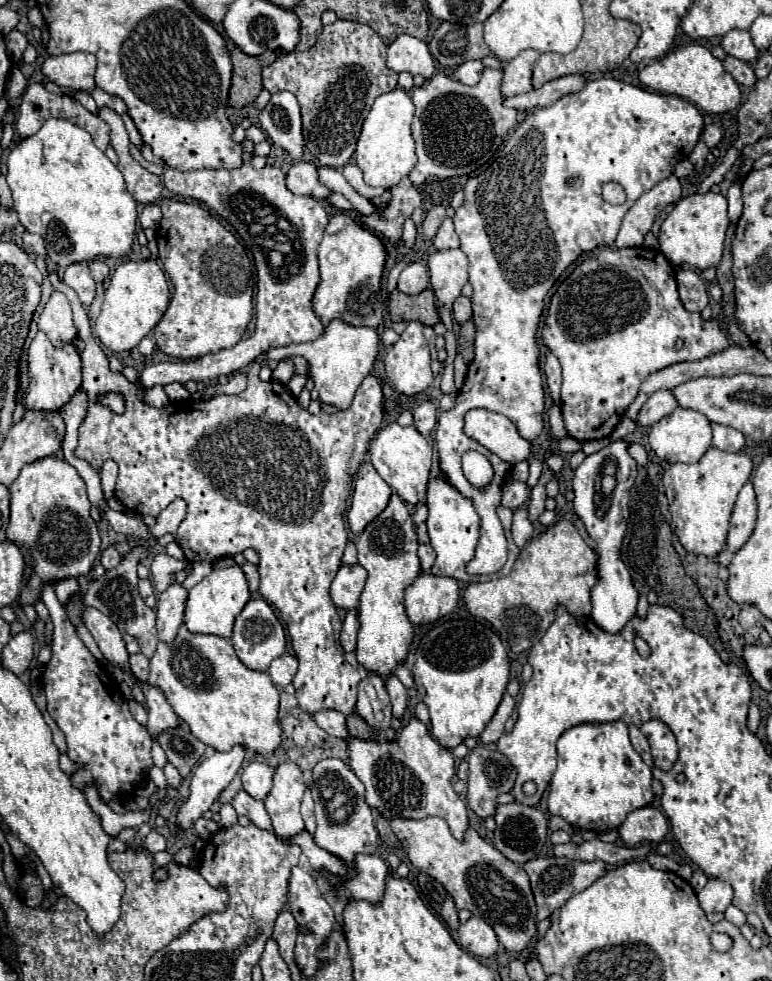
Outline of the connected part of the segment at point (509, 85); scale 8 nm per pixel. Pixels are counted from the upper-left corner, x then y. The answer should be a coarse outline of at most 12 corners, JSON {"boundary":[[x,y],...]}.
{"boundary":[[535,49],[521,51],[503,67],[501,93],[513,97],[531,91]]}

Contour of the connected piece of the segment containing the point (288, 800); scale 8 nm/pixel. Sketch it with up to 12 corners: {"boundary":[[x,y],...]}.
{"boundary":[[297,765],[275,769],[265,807],[279,837],[305,829]]}

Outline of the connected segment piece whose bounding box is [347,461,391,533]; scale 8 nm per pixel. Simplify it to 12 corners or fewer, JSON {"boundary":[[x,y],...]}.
{"boundary":[[369,461],[355,475],[347,515],[361,533],[387,507],[391,487]]}

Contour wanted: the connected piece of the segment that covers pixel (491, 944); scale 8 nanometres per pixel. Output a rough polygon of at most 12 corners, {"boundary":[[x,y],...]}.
{"boundary":[[471,917],[457,933],[461,947],[477,957],[499,949],[495,931]]}

